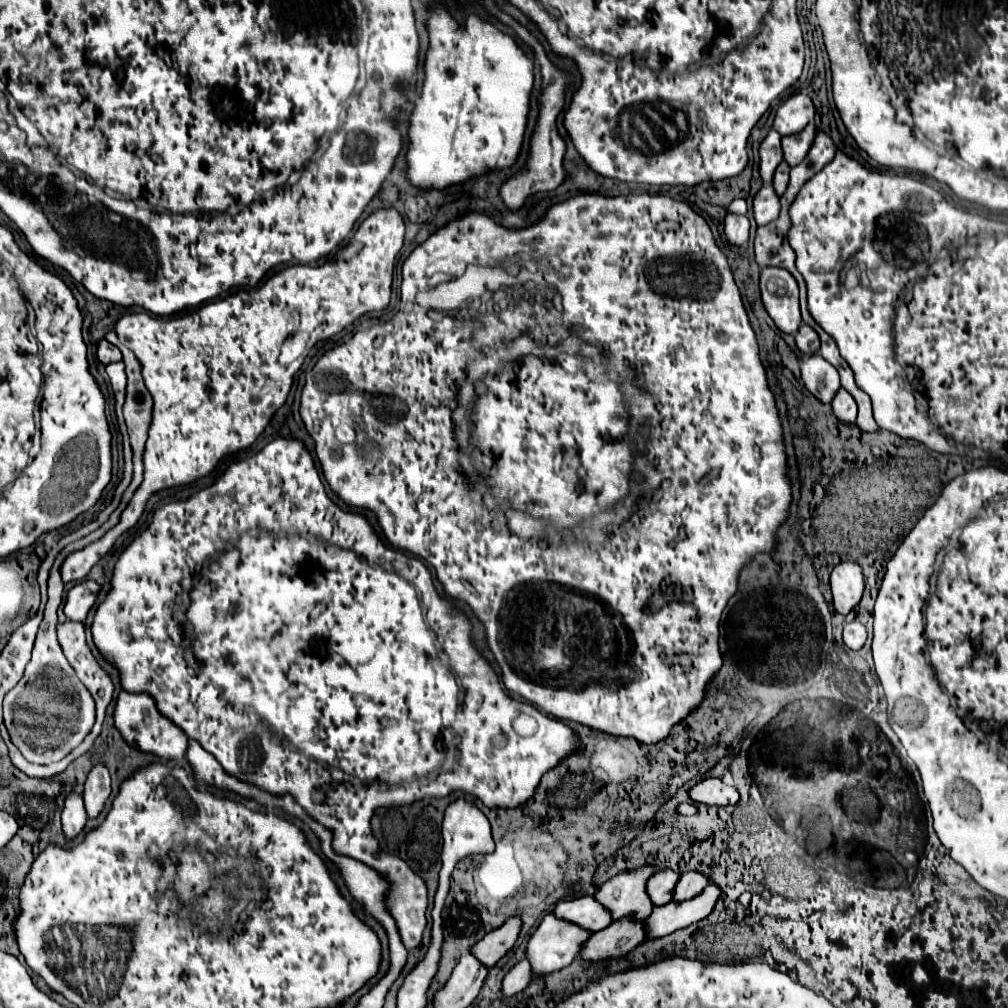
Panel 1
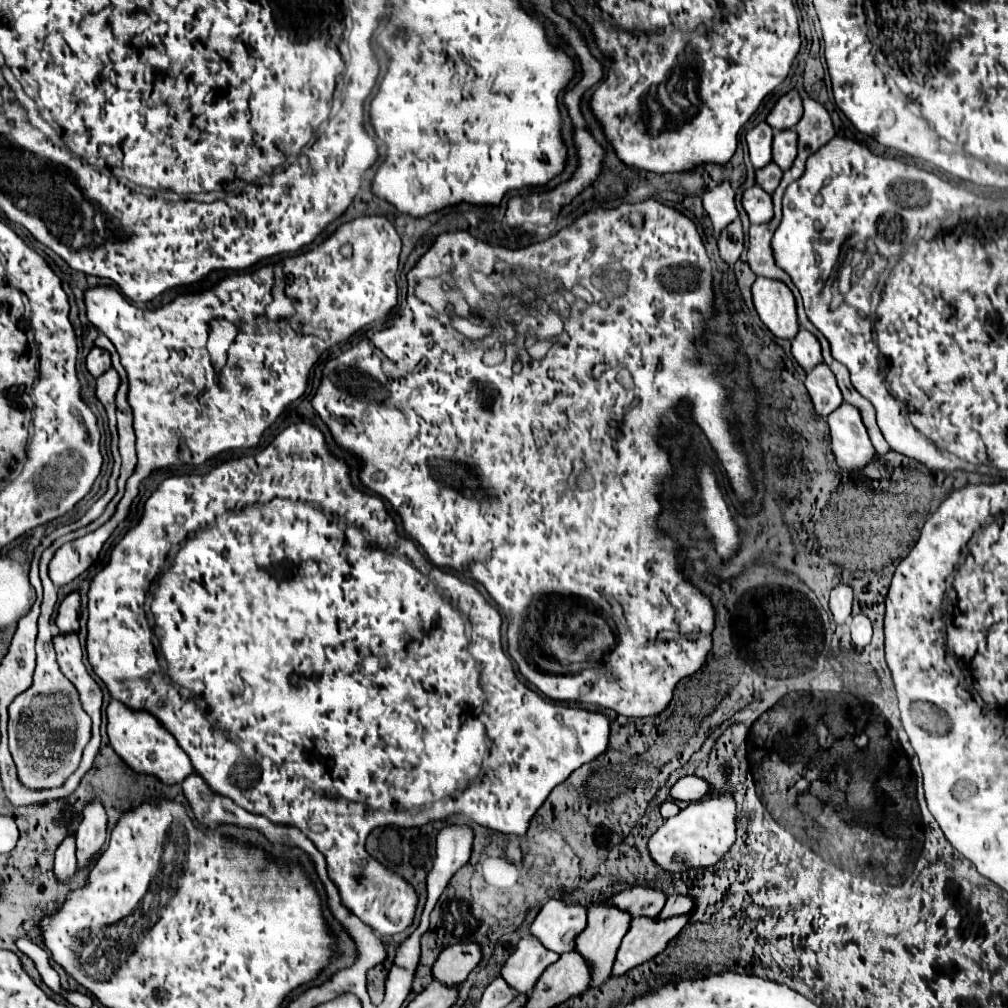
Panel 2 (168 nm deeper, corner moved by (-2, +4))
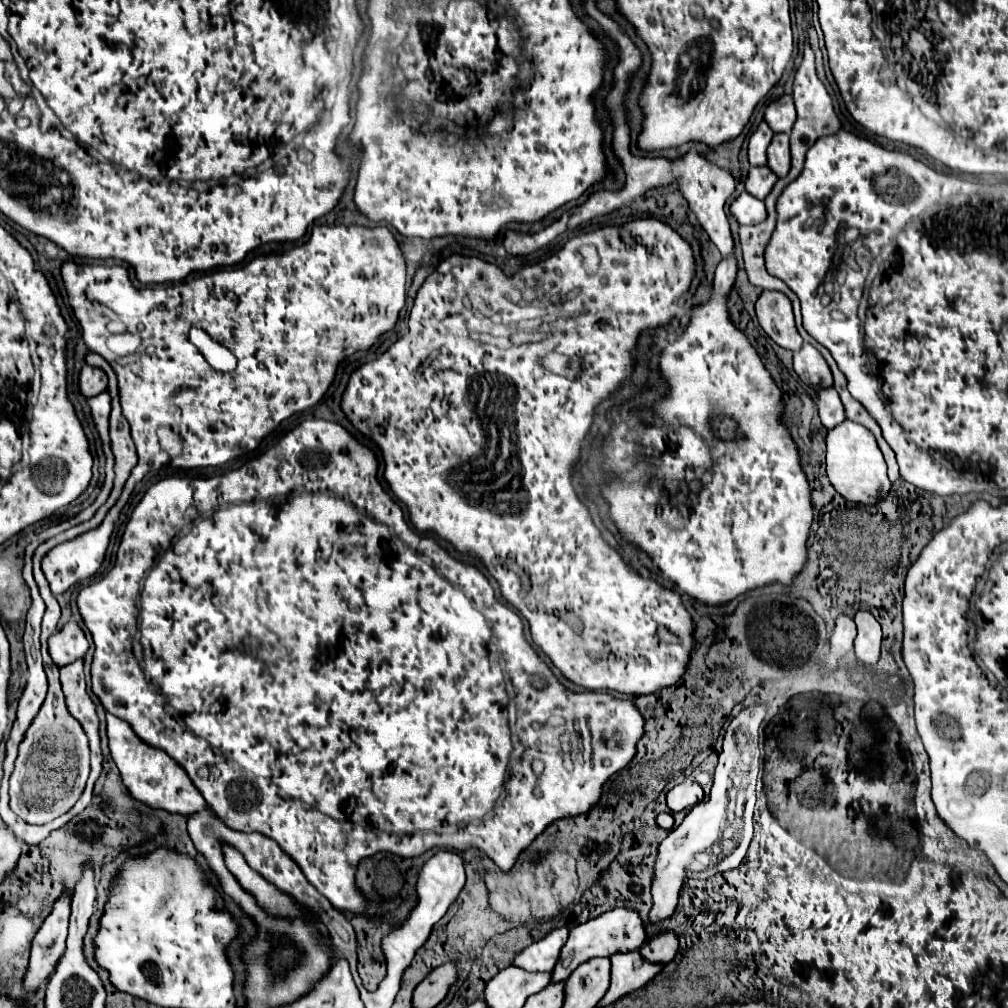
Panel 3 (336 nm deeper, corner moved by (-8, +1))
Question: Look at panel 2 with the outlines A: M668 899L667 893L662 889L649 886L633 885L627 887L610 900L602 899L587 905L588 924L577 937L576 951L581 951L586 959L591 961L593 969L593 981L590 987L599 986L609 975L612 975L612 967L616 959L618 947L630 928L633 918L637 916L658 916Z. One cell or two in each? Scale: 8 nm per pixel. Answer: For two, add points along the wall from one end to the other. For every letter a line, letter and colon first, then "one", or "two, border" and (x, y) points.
A: two, border (608, 900), (608, 903), (627, 910), (633, 917)

